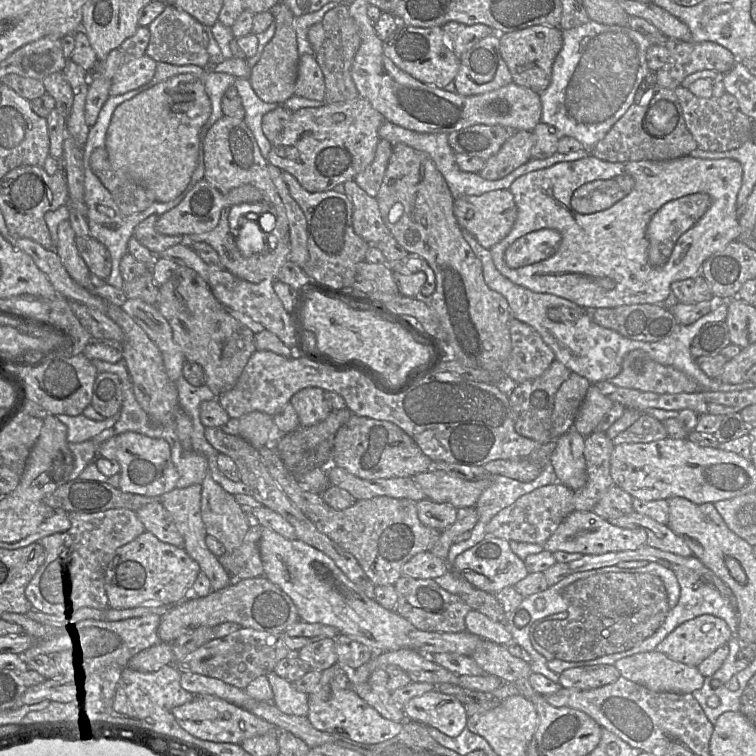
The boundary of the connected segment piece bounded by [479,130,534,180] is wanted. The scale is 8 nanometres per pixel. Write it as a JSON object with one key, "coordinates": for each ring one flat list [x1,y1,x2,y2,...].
{"coordinates":[[514,131,500,150,485,162,479,172,486,180,499,180,513,172,531,159,531,150,534,145,532,131]]}

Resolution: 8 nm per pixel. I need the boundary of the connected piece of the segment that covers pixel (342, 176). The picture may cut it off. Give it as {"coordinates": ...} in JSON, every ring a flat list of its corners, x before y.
{"coordinates":[[360,96,348,101,298,109,292,112,281,134,271,142,267,162,292,174,309,192,333,190,338,184,354,180,355,176,373,161,380,140,379,128,384,121,383,115]]}

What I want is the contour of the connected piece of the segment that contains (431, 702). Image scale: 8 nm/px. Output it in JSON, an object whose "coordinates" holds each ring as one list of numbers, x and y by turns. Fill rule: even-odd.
{"coordinates":[[436,689,410,699,403,711,406,720,434,727,449,737,458,736,468,719,464,704]]}

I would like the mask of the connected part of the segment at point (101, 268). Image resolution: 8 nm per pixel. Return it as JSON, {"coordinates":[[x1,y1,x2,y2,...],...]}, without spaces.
{"coordinates":[[76,236,75,244,91,274,106,279,111,272,111,259,107,248,92,236]]}

